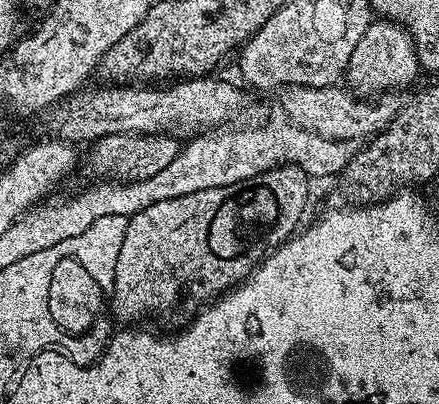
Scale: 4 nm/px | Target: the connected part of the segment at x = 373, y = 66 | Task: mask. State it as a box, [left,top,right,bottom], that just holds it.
[344,19,419,99]

